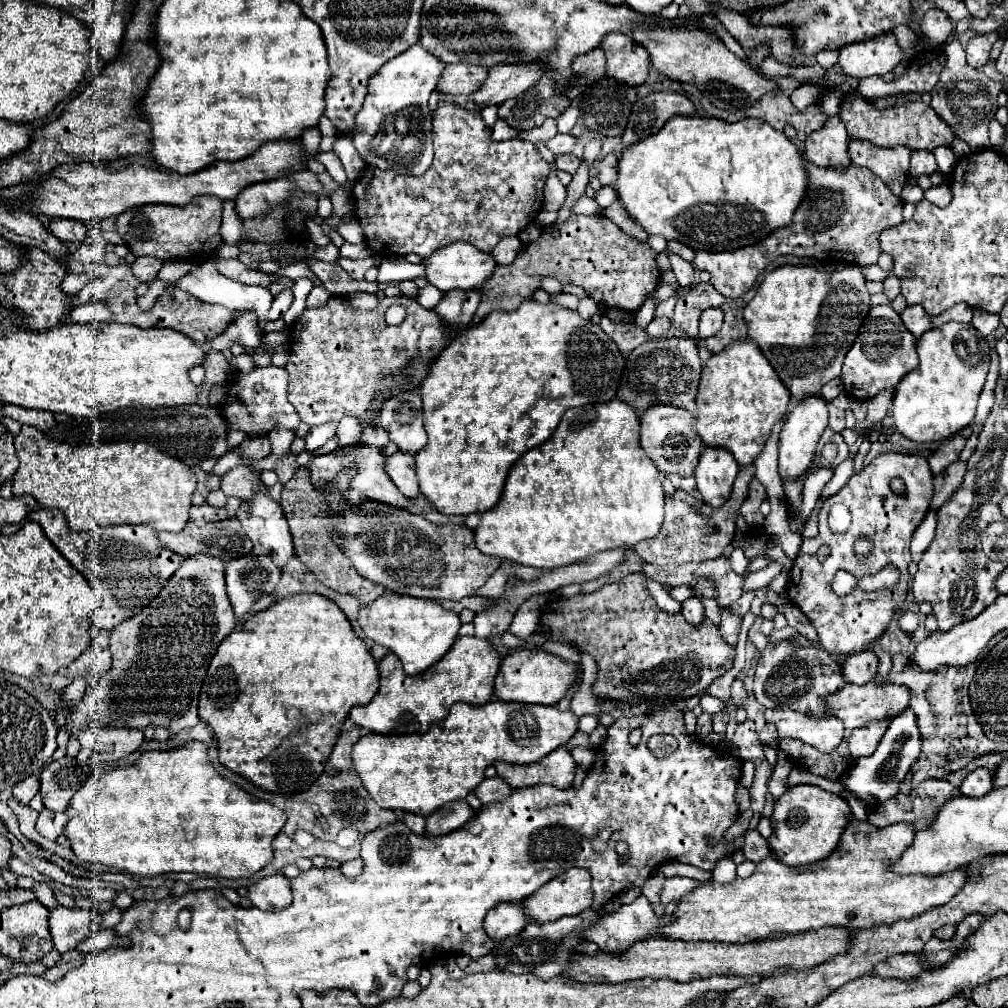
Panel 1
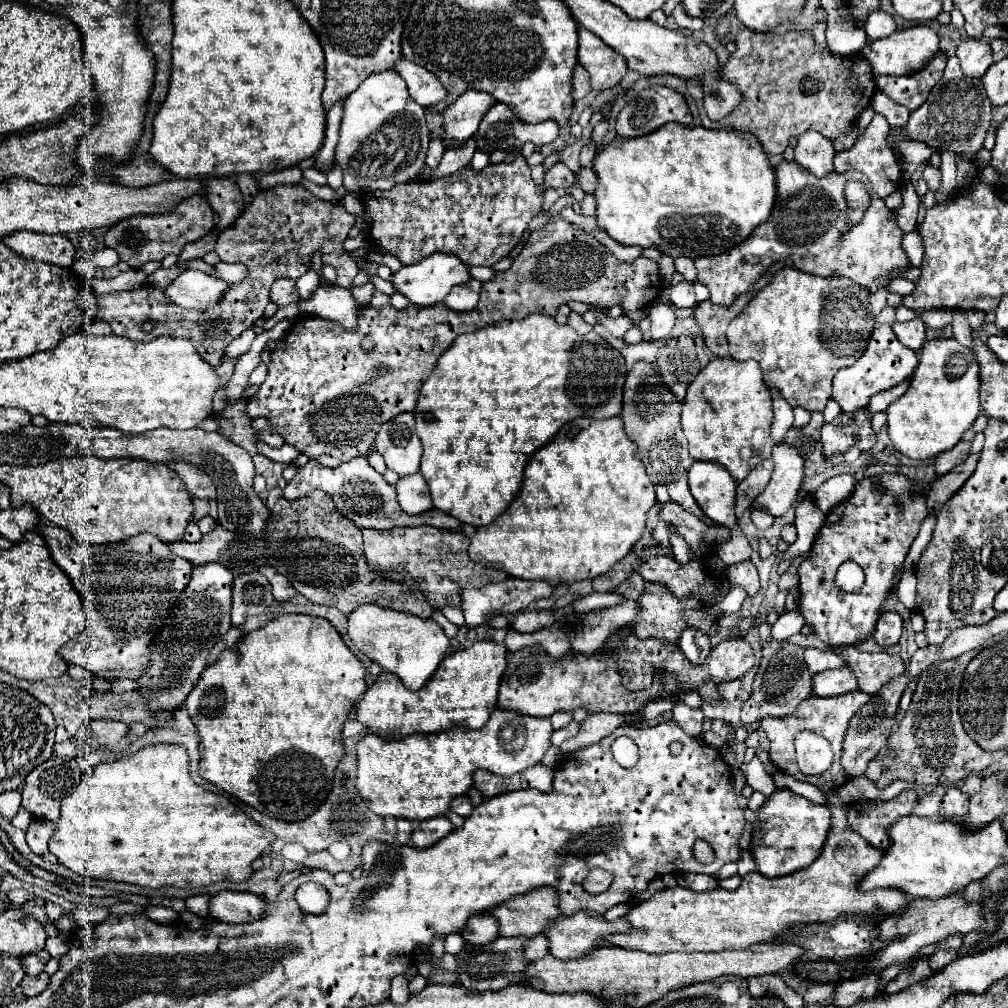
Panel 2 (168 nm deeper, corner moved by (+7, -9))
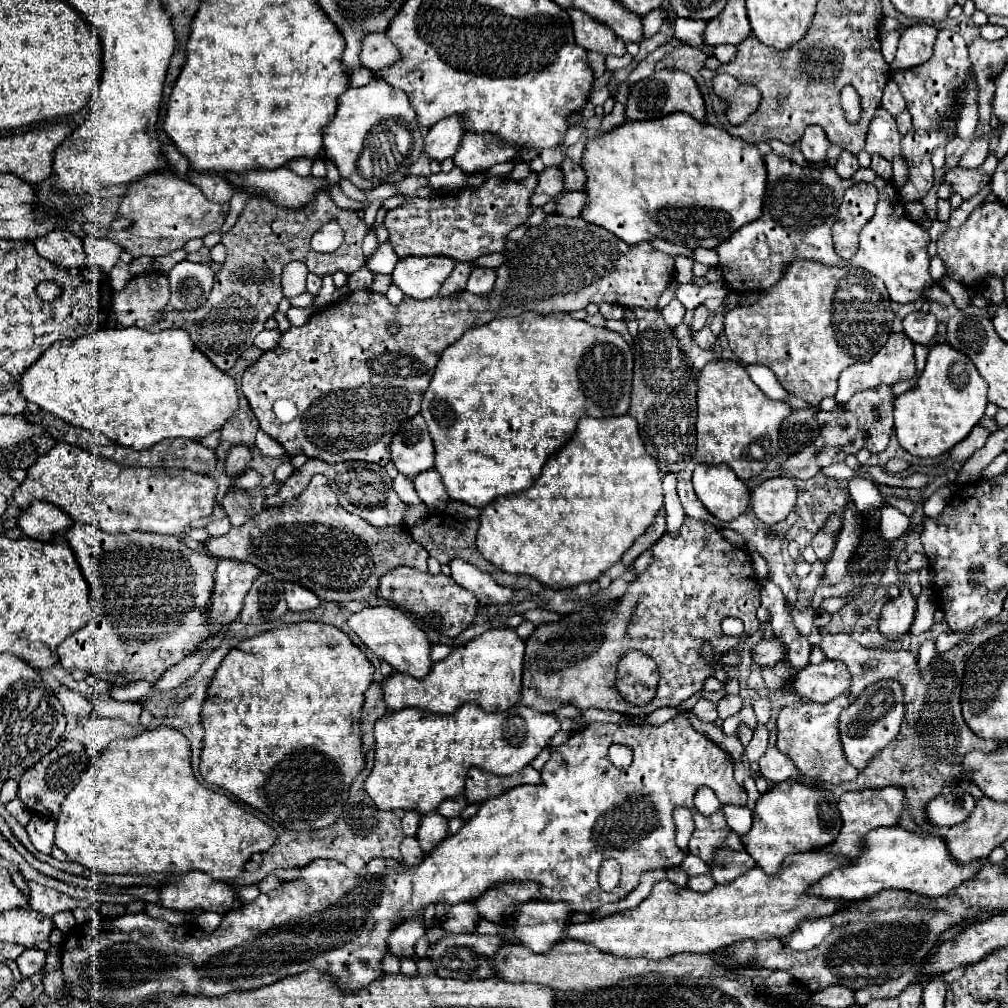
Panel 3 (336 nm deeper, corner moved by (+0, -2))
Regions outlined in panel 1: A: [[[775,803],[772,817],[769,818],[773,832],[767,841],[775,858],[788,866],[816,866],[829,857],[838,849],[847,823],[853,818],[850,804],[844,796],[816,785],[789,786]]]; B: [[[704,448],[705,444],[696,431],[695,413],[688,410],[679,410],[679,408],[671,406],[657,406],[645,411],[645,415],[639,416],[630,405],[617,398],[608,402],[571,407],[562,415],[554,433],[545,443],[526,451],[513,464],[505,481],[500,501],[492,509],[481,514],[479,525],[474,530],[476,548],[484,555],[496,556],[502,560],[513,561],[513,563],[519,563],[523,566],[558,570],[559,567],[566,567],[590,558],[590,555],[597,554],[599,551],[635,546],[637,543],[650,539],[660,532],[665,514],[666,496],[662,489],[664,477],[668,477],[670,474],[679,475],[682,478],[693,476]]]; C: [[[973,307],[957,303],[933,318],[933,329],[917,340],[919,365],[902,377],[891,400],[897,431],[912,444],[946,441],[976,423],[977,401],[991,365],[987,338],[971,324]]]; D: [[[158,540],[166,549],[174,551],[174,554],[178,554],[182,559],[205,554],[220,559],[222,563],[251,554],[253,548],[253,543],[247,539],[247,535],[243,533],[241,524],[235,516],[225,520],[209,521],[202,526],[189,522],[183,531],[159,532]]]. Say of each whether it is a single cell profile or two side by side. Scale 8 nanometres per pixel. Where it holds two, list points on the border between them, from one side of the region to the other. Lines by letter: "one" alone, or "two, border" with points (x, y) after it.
A: one
B: two, border (639, 416), (640, 430), (638, 432), (638, 441), (641, 449), (663, 477)
C: two, border (970, 323), (948, 321), (933, 326)
D: one

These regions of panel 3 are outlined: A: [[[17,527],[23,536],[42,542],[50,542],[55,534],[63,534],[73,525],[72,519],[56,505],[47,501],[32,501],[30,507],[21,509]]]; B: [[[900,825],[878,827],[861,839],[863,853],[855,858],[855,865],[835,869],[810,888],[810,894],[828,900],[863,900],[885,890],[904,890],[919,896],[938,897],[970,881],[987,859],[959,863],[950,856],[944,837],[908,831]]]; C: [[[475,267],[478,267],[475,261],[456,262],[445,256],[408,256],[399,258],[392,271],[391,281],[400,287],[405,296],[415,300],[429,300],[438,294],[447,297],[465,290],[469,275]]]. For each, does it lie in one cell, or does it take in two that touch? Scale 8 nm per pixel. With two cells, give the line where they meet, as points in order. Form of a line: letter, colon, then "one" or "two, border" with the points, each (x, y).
A: one
B: one
C: two, border (456, 262), (440, 288), (439, 294)

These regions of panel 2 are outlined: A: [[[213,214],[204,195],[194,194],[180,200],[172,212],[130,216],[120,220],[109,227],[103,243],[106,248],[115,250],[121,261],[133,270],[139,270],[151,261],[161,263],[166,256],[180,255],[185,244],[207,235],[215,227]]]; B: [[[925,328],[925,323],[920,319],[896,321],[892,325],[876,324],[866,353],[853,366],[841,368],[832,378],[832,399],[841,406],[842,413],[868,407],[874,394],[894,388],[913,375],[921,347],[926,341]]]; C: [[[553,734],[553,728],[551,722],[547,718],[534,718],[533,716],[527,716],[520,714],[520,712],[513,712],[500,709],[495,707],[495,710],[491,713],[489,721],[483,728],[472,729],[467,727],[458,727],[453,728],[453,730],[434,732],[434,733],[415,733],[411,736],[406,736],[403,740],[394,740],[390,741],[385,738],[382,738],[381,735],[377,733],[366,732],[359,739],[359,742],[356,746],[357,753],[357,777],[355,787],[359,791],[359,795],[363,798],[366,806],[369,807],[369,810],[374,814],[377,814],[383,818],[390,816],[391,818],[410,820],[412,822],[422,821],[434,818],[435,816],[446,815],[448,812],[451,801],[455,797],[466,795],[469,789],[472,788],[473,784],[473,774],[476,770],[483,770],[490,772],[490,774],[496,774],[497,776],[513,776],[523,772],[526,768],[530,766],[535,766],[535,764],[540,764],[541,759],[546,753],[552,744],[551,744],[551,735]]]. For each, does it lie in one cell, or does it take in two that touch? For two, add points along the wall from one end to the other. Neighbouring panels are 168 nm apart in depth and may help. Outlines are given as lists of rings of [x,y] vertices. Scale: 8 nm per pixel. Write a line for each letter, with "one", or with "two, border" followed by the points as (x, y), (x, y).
A: one
B: two, border (892, 325), (891, 328), (896, 338), (918, 354)
C: one

